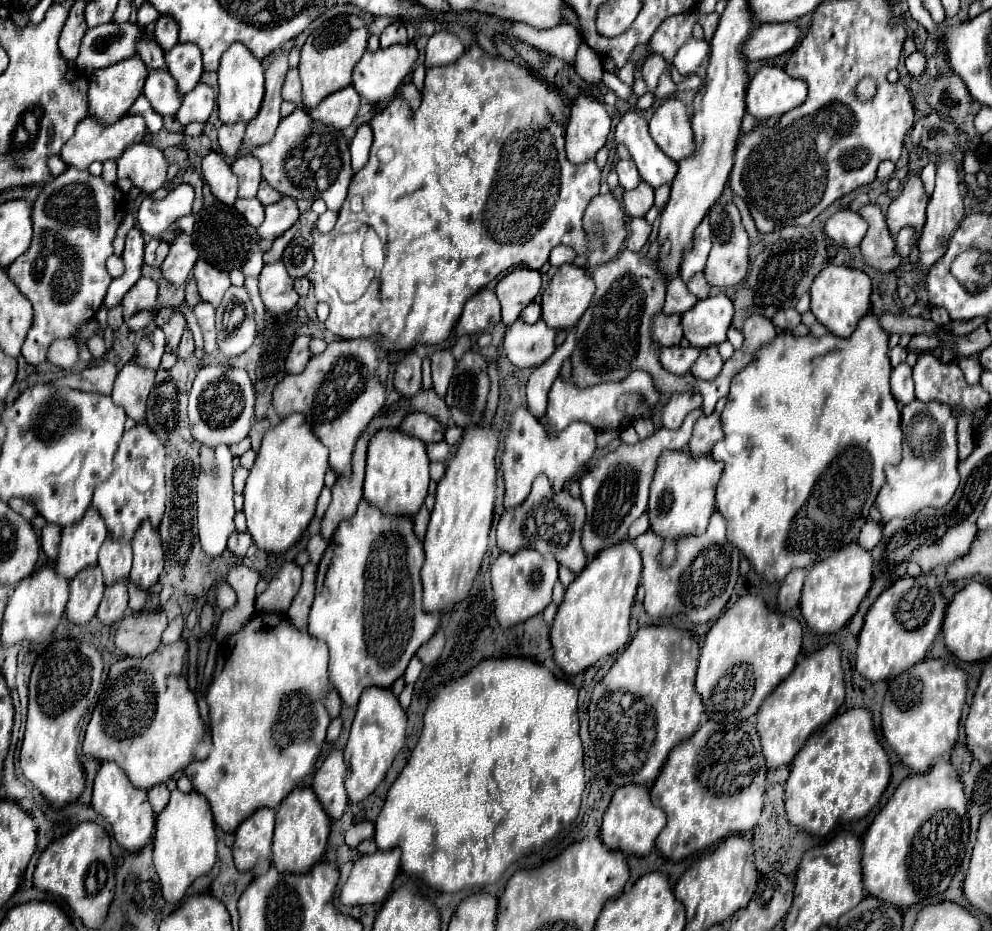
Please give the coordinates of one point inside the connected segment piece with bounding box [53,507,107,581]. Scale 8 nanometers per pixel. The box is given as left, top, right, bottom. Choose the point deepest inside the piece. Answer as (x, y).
(80, 542)

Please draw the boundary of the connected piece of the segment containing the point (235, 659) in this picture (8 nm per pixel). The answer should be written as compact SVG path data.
M257 613L245 629L229 637L221 649L221 657L223 663L217 663L213 683L207 691L213 751L207 759L189 763L185 775L191 779L195 791L207 797L215 825L225 833L233 833L251 815L251 811L261 807L279 807L285 795L315 771L331 721L321 701L325 689L331 685L327 675L329 651L325 643L289 623L285 615Z

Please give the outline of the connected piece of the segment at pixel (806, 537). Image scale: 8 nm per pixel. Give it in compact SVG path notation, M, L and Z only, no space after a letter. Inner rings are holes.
M867 313L863 319L859 319L857 329L849 339L841 339L833 333L827 333L823 337L803 335L795 337L793 333L781 333L773 339L773 343L765 345L757 351L755 361L749 363L745 369L741 369L731 383L731 393L727 397L727 405L721 413L721 423L725 437L717 441L717 445L711 451L711 457L723 463L723 473L717 481L717 511L727 519L727 539L741 549L741 553L753 563L755 571L763 575L767 581L783 581L785 575L791 569L797 567L811 567L817 561L829 557L831 553L839 551L841 547L853 543L861 531L861 527L867 523L869 509L875 503L875 497L879 489L885 485L885 465L887 463L899 463L901 461L901 413L897 409L897 401L893 399L891 387L889 387L889 375L891 375L891 363L889 363L889 335L879 325L879 319L873 313Z

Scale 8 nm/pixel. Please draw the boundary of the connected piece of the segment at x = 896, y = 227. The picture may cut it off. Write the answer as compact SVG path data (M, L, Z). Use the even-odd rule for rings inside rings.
M911 177L901 191L901 195L889 205L887 211L887 225L889 233L897 237L897 233L903 227L911 227L917 233L921 233L925 225L925 209L927 209L929 197L923 189L923 183L919 177Z

